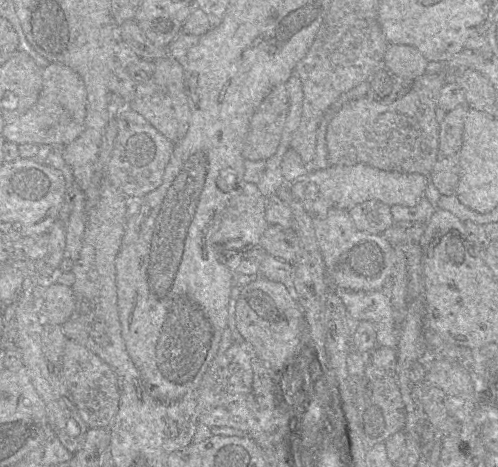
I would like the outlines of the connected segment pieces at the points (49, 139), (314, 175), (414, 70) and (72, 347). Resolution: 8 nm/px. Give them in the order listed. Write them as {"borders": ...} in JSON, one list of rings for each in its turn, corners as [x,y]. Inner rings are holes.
{"borders":[[[[58,62],[43,66],[42,89],[37,102],[26,112],[16,117],[13,121],[7,121],[1,135],[9,141],[17,144],[35,143],[66,145],[73,141],[85,129],[87,94],[83,80],[72,68]]],[[[365,163],[352,166],[335,165],[309,171],[304,177],[289,183],[294,198],[313,217],[325,217],[330,210],[350,210],[368,200],[379,200],[389,206],[415,206],[425,194],[428,177],[420,173],[385,171]]],[[[389,44],[384,62],[398,76],[416,79],[425,73],[428,60],[414,46]]],[[[68,339],[64,351],[63,376],[72,399],[89,428],[108,428],[118,412],[120,389],[116,374],[99,356]]]]}

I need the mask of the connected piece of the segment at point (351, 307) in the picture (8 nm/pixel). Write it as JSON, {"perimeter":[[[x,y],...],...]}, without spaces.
{"perimeter":[[[390,281],[376,291],[353,291],[335,288],[349,316],[356,322],[370,321],[377,334],[377,346],[396,348],[398,327],[391,302]]]}

